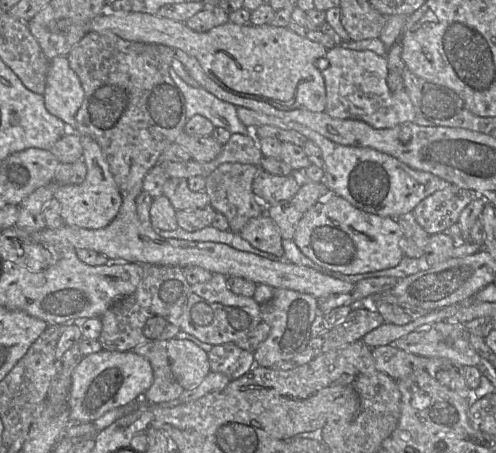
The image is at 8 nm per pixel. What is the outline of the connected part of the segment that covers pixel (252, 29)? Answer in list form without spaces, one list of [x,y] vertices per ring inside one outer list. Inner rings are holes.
[[[105,11],[88,23],[89,32],[112,32],[124,40],[166,45],[174,50],[180,49],[194,57],[205,74],[224,91],[243,99],[268,103],[277,109],[286,111],[307,109],[313,112],[323,112],[326,108],[325,83],[317,67],[317,61],[325,56],[327,49],[317,42],[294,33],[288,27],[237,25],[228,22],[207,32],[195,32],[183,22],[157,14]]]

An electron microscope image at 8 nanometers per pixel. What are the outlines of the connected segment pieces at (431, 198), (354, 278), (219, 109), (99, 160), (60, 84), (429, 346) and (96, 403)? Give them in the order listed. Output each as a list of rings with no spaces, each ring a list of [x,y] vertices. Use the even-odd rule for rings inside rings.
[[[450,184],[424,198],[413,210],[418,224],[429,234],[447,231],[459,220],[462,210],[475,198],[473,190]]]
[[[422,255],[419,258],[410,258],[404,256],[403,259],[400,261],[400,263],[393,268],[368,272],[363,274],[348,275],[348,274],[343,274],[340,272],[328,270],[326,268],[324,268],[324,271],[321,270],[316,270],[316,271],[327,274],[329,276],[332,276],[334,278],[346,282],[357,283],[358,281],[367,278],[372,278],[372,277],[395,277],[397,279],[402,279],[409,275],[415,274],[419,271],[427,270],[429,267],[430,265],[427,263],[425,256]]]
[[[171,66],[169,75],[184,97],[186,121],[194,115],[201,115],[214,127],[225,128],[231,134],[252,134],[252,129],[240,121],[237,106],[218,99],[202,87],[188,85]]]
[[[81,136],[81,144],[82,161],[86,166],[85,180],[78,185],[58,185],[53,197],[60,203],[60,215],[65,225],[100,229],[113,221],[120,210],[123,199],[97,142],[90,137]]]
[[[57,56],[50,61],[43,97],[46,110],[60,119],[69,132],[75,132],[75,116],[83,101],[84,90],[67,56]]]
[[[443,321],[422,326],[391,343],[396,348],[425,358],[439,357],[461,366],[476,366],[480,357],[471,347],[463,323]]]
[[[101,350],[84,356],[71,377],[68,397],[71,424],[93,422],[106,412],[140,400],[153,383],[153,369],[147,358],[133,351]]]

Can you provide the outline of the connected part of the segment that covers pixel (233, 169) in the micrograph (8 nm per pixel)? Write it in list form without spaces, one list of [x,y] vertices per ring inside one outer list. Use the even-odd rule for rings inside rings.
[[[223,163],[205,178],[205,191],[210,199],[210,205],[222,213],[228,220],[229,230],[238,233],[252,218],[266,213],[266,206],[257,199],[252,183],[259,166],[241,163]]]

